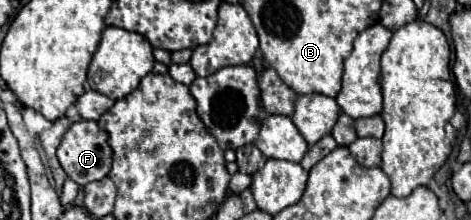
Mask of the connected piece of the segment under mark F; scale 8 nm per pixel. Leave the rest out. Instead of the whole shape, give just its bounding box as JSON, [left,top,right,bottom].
[57,121,111,187]

